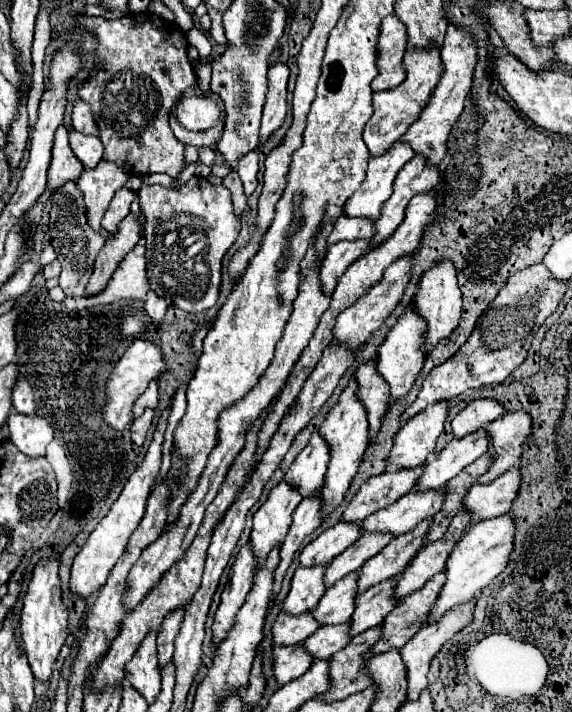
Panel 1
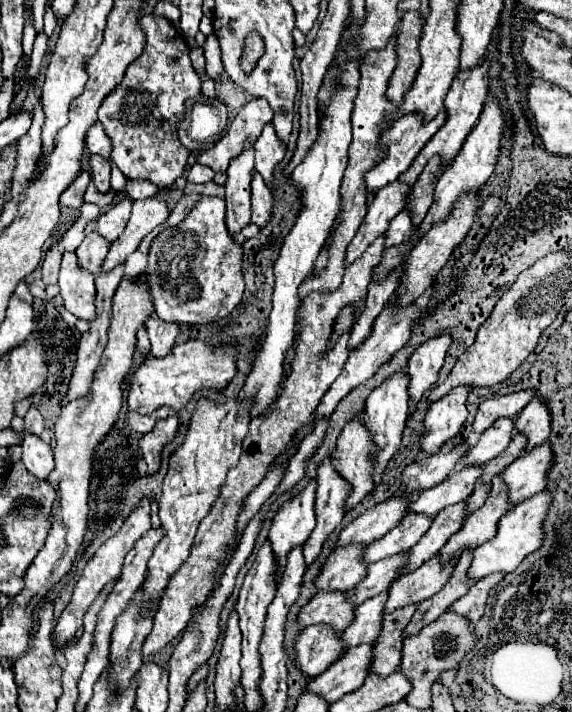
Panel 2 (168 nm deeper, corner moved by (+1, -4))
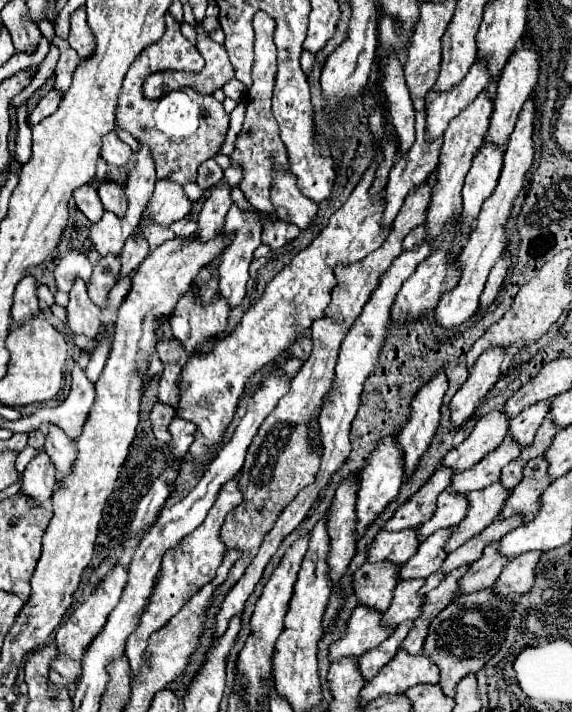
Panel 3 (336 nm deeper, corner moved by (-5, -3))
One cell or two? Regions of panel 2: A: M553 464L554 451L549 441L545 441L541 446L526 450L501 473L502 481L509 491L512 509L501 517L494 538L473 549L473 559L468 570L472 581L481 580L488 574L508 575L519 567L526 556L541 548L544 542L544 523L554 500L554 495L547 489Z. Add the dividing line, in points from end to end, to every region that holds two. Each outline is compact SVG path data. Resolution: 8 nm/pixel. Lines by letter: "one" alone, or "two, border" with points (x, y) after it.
A: two, border (546, 490), (534, 493), (524, 500), (512, 504)

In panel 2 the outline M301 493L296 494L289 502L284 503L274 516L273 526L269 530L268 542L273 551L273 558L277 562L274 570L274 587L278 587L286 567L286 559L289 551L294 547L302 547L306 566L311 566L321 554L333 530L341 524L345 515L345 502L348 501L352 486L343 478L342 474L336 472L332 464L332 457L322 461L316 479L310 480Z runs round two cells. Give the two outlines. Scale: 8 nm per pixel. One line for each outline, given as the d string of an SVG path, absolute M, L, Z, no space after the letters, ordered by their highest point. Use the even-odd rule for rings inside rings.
M331 456L322 461L316 481L316 526L302 547L306 566L311 566L317 560L325 541L341 524L345 515L345 502L348 501L349 492L352 490L352 486L346 482L342 474L336 472Z
M310 480L306 485L301 493L296 494L277 511L269 530L268 542L277 562L273 574L274 587L281 583L289 551L294 547L303 547L316 526L314 503L317 481Z

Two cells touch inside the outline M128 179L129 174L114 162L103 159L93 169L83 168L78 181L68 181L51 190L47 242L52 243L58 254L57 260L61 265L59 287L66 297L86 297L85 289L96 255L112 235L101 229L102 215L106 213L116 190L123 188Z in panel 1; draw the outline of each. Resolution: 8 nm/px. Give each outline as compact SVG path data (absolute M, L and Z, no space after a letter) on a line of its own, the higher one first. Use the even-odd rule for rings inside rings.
M101 160L93 169L83 168L78 177L78 187L82 190L83 201L87 211L87 222L92 228L101 231L102 215L116 190L123 188L129 174L108 160Z
M68 181L65 185L51 190L49 200L50 216L48 216L47 233L49 237L47 242L52 243L58 254L57 260L60 261L59 287L64 291L66 297L86 297L85 289L93 272L96 255L112 234L106 233L104 230L95 230L87 222L83 193L79 189L77 181Z

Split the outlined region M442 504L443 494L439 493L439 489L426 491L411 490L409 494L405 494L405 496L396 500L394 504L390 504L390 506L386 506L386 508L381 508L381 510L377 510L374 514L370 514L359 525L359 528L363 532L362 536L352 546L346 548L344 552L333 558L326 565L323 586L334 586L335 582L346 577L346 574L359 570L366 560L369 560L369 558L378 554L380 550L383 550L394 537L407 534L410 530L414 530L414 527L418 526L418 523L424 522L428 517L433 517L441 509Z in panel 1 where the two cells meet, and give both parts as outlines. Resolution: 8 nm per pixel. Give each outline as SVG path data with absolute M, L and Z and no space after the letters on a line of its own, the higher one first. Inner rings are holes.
M437 490L416 491L400 497L394 504L377 510L362 520L359 528L363 533L387 533L394 537L407 534L418 523L424 522L428 517L441 509L443 494Z
M363 533L352 546L326 565L323 586L334 586L346 574L359 570L366 560L383 550L393 538L394 535L387 533Z

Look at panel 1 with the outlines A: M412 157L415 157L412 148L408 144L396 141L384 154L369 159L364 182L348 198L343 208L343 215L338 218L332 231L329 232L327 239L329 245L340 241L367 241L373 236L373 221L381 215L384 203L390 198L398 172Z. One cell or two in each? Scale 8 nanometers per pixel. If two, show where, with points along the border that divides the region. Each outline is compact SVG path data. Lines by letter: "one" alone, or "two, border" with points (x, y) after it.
A: two, border (343, 215), (365, 217), (372, 221)

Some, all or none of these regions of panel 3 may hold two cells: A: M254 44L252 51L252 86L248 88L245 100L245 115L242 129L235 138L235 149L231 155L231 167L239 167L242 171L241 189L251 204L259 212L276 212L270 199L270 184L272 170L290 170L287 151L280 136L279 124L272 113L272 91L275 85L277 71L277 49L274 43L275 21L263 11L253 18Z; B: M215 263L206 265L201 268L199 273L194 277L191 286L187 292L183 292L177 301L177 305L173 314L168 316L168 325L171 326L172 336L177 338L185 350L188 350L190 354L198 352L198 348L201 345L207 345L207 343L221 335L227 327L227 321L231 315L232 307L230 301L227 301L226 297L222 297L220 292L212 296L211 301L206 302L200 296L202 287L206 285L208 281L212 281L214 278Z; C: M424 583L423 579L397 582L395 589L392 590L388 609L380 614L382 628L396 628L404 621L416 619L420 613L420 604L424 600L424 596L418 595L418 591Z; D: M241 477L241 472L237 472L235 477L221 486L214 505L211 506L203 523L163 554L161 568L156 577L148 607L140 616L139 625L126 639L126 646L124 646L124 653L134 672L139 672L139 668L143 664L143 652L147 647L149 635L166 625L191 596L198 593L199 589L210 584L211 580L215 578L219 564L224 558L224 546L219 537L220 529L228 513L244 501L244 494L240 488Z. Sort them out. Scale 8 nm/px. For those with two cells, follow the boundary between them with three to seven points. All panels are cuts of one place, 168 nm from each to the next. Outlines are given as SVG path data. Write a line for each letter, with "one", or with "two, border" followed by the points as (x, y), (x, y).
A: one
B: one
C: one
D: one

